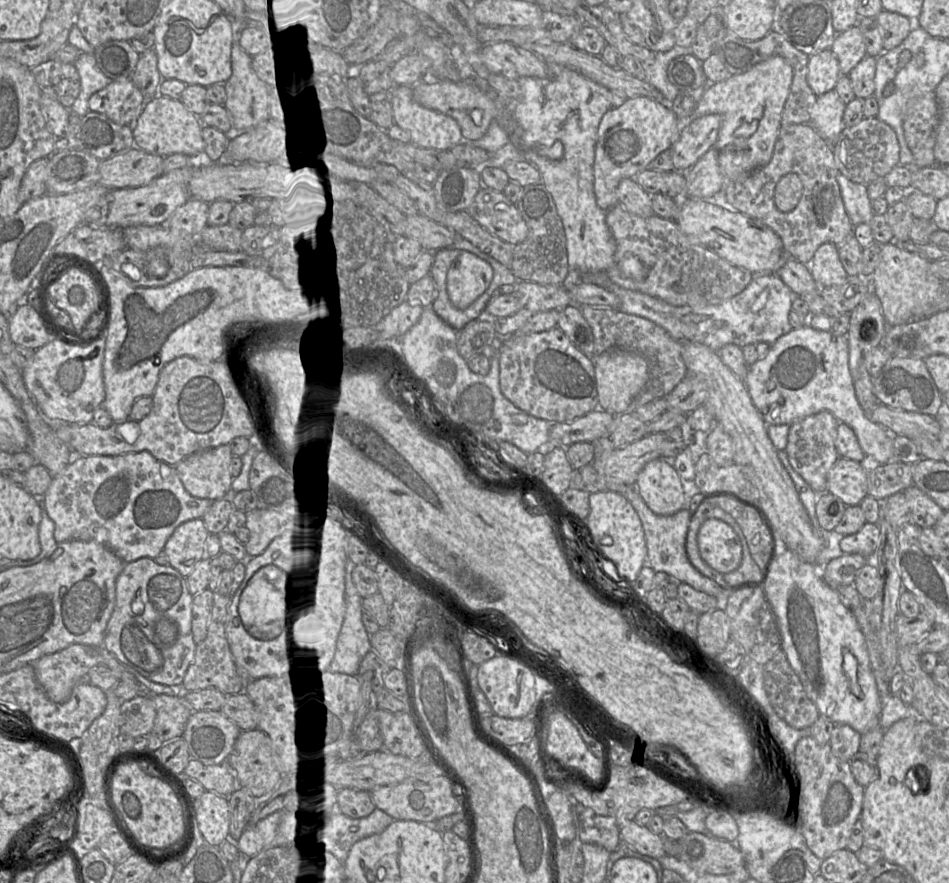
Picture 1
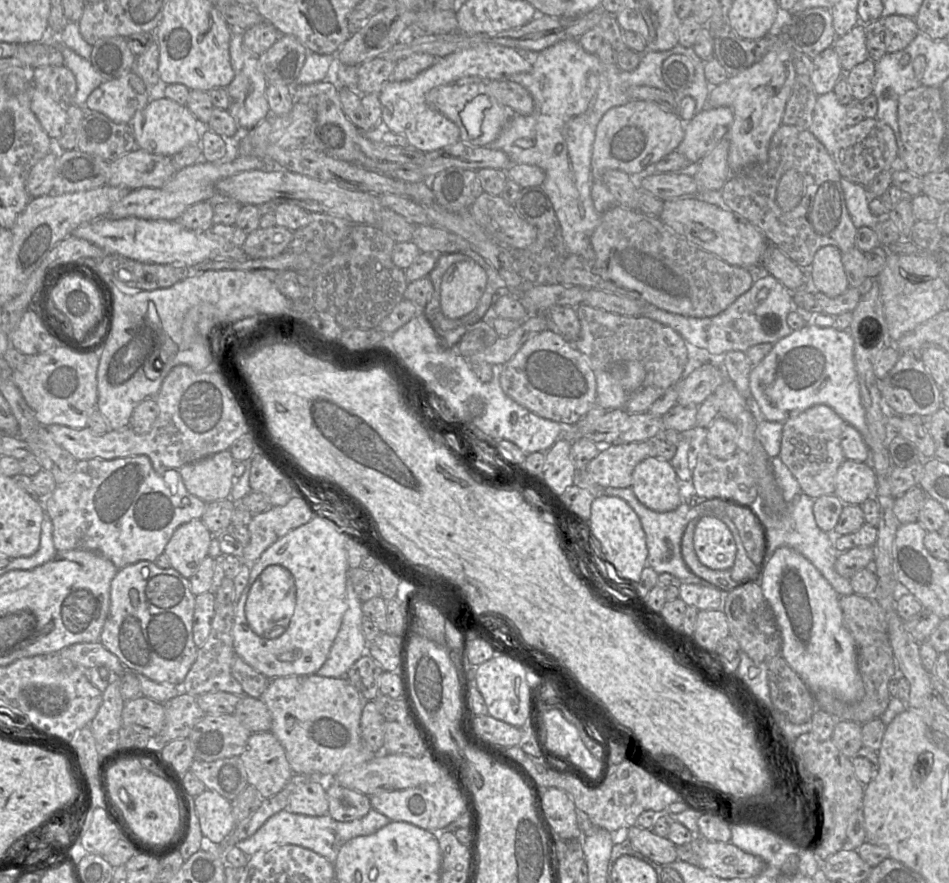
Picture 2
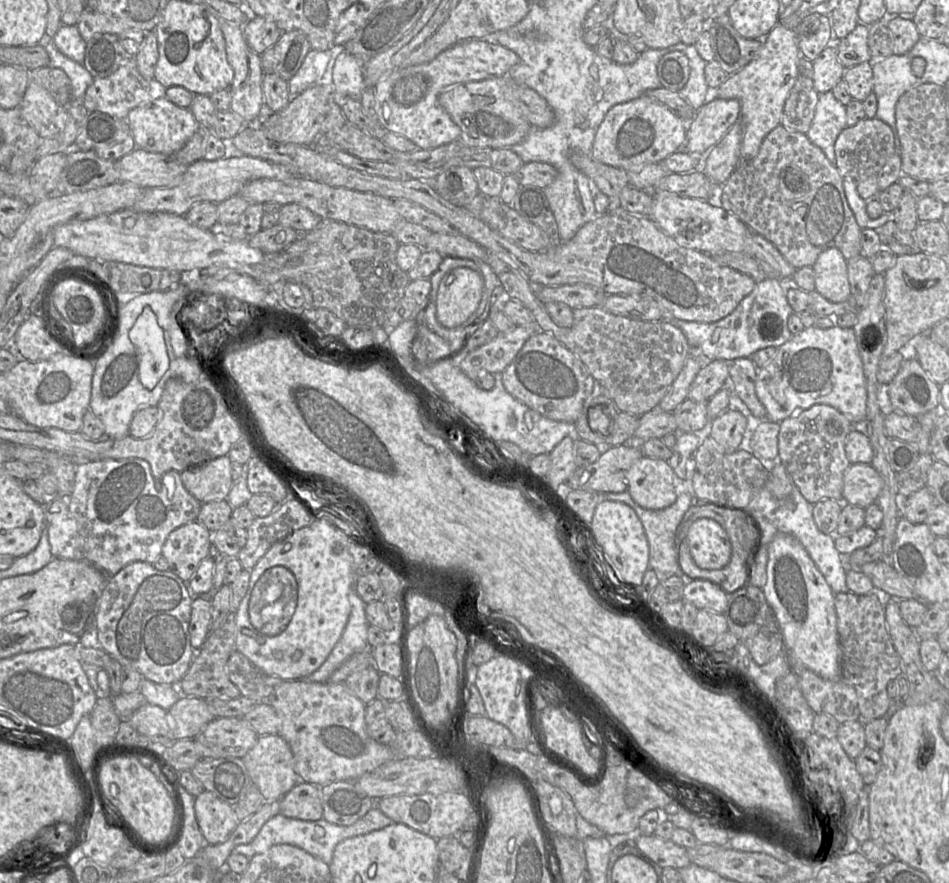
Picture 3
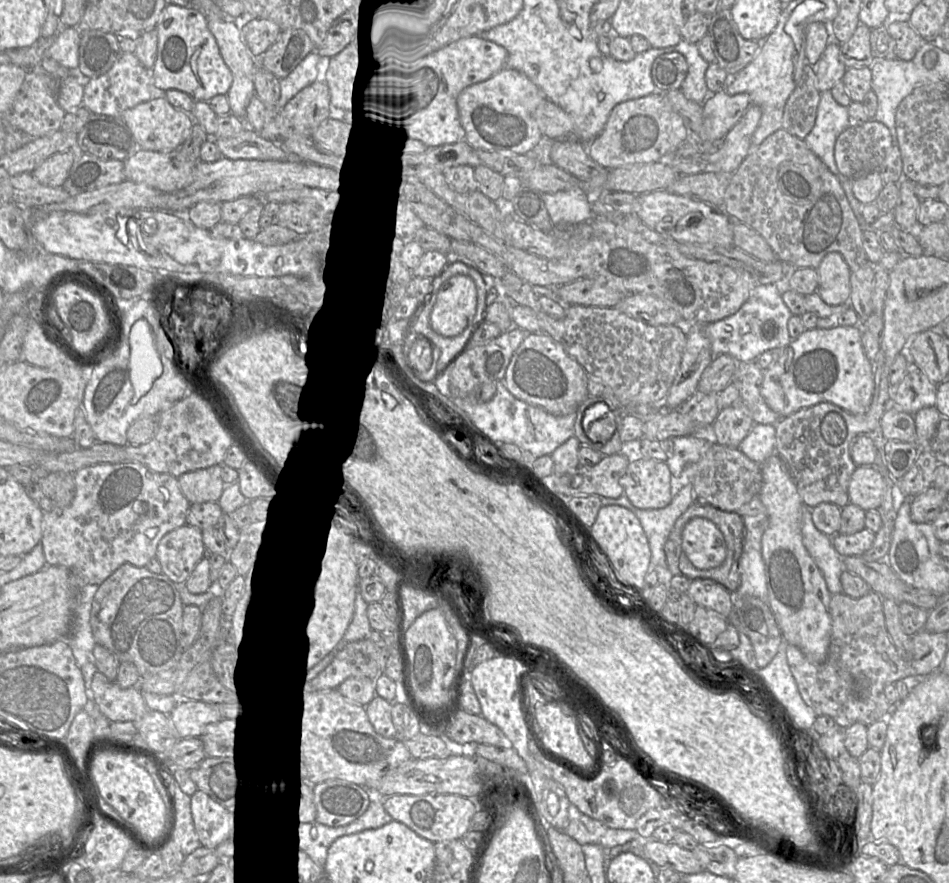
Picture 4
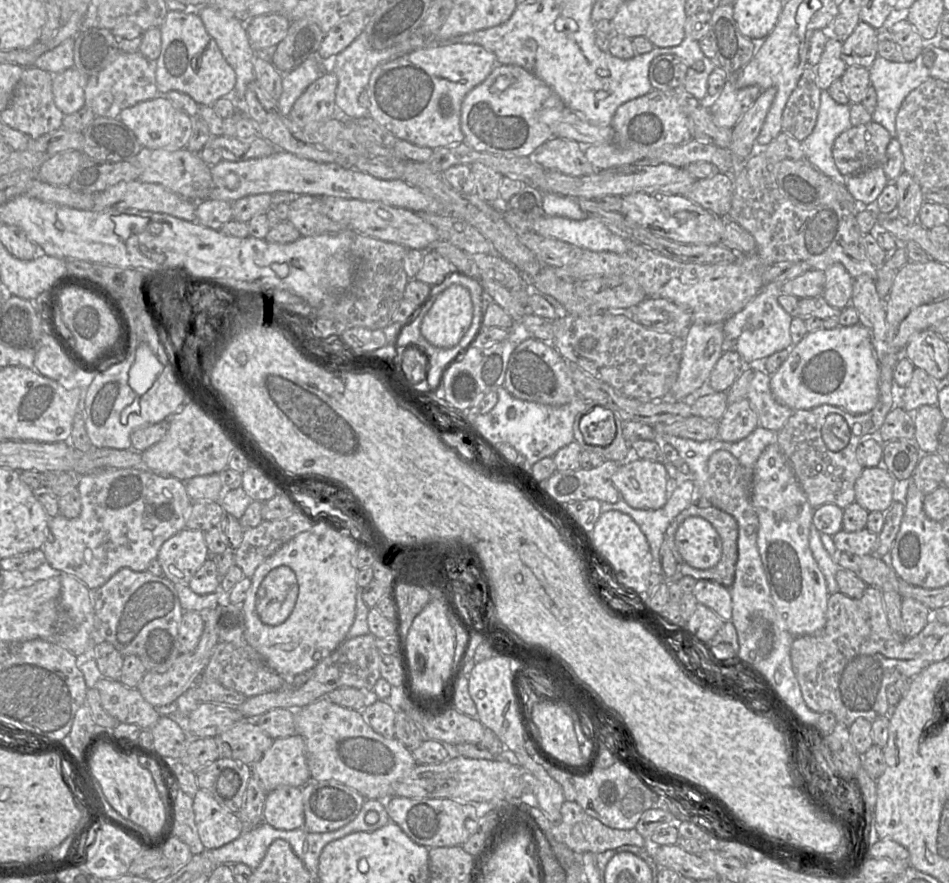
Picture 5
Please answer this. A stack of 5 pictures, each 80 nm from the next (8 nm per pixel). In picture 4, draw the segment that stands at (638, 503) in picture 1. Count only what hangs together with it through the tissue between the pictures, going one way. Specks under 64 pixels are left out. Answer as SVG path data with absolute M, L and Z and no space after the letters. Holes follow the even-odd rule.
M693 484L683 487L673 497L671 503L662 509L639 509L629 501L625 494L617 499L601 497L601 501L602 506L620 505L635 514L648 539L652 555L651 569L659 570L665 579L665 543L677 519L696 502Z

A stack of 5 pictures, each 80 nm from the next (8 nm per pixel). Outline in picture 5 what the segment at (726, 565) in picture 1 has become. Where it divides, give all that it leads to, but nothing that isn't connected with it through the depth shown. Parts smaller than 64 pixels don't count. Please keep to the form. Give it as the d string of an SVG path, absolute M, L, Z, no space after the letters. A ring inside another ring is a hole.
M702 517L686 518L676 531L675 544L684 562L698 570L714 567L722 556L720 535Z

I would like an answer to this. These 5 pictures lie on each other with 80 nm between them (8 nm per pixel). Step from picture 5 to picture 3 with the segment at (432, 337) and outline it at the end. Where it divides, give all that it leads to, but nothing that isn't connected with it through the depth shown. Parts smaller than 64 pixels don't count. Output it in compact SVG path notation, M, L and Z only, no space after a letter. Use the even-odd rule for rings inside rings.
M467 267L448 271L436 294L436 319L445 328L464 324L476 312L483 294L482 274Z

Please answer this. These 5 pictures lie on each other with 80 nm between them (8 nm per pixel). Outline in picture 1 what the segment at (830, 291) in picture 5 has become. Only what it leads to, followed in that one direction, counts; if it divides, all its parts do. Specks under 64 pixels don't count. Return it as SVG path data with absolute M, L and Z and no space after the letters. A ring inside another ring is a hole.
M821 244L809 265L811 275L820 287L830 287L844 284L848 279L836 244Z

